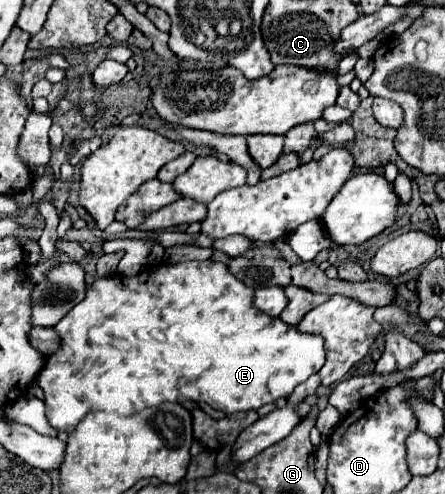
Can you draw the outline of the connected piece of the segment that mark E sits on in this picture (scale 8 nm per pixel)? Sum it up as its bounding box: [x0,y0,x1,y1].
[39,261,325,433]

